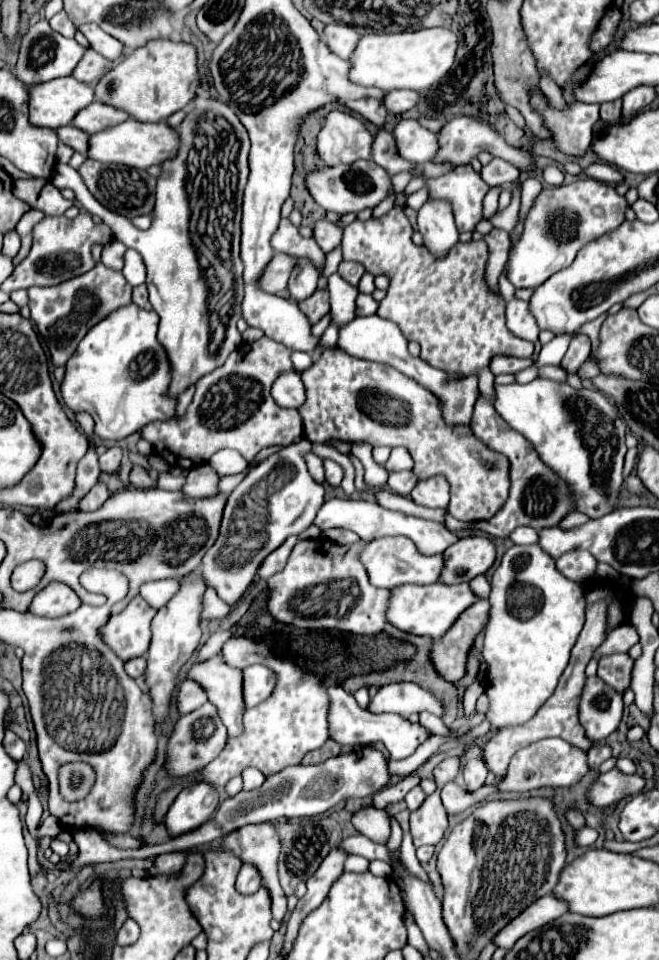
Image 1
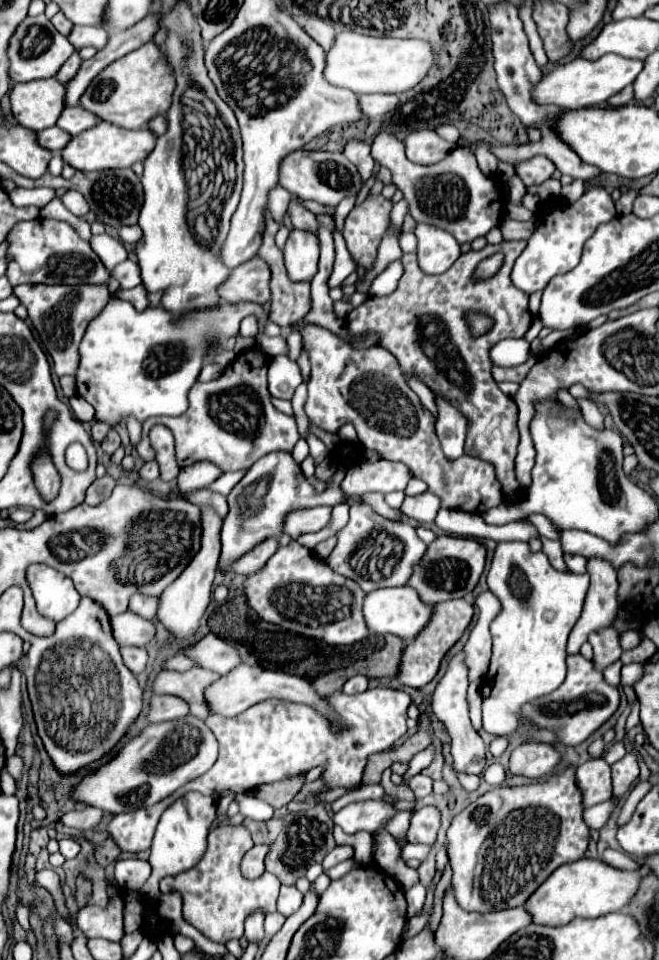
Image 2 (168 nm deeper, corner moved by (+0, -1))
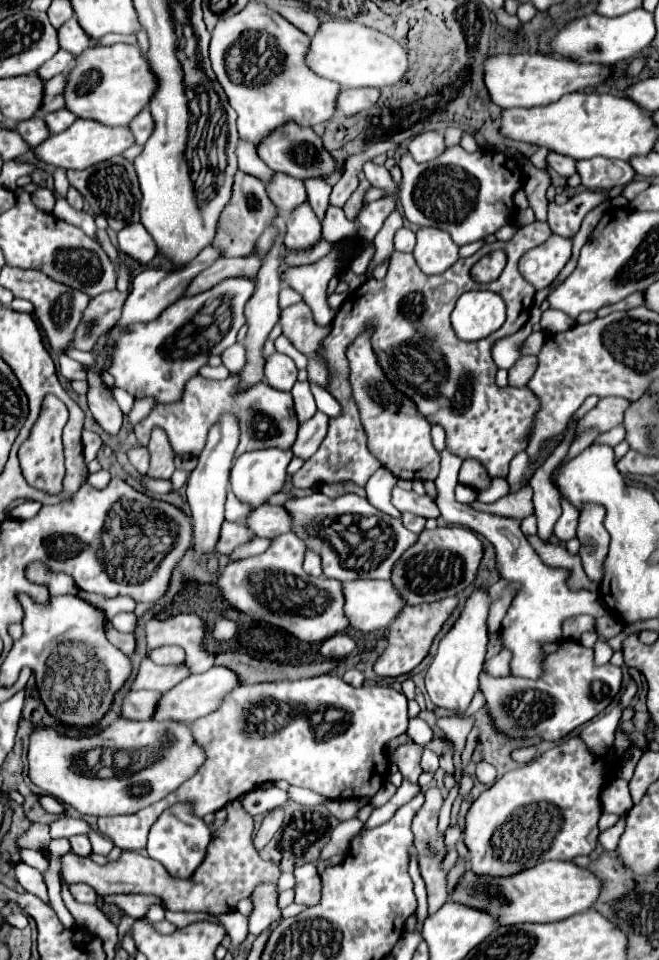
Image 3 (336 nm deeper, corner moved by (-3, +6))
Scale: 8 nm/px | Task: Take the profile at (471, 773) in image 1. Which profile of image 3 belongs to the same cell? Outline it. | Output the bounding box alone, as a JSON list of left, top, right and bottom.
[425,590,489,718]

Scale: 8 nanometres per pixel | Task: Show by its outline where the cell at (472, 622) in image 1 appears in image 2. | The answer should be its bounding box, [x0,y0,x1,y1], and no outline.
[396,599,474,687]

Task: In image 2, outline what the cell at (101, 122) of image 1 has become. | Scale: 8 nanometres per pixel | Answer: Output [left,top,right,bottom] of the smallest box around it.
[56,107,94,135]

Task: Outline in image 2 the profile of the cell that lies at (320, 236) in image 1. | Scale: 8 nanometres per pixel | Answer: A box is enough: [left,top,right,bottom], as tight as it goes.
[288,199,316,231]

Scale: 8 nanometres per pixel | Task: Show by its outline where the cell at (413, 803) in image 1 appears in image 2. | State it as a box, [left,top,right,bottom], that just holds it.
[410,775,432,799]

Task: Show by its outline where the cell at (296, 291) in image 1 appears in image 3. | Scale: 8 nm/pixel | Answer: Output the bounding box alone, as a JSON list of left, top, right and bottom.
[283,204,321,250]

